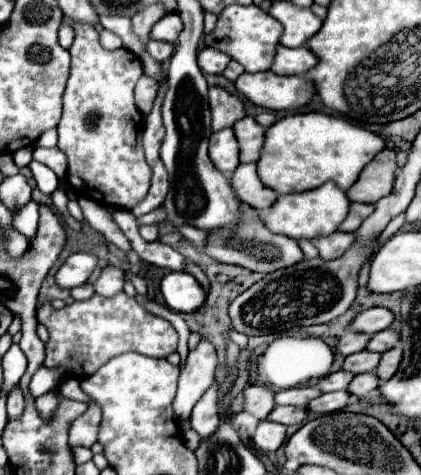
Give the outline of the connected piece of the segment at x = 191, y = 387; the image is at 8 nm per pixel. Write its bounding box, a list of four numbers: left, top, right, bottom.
[173,339,215,423]

